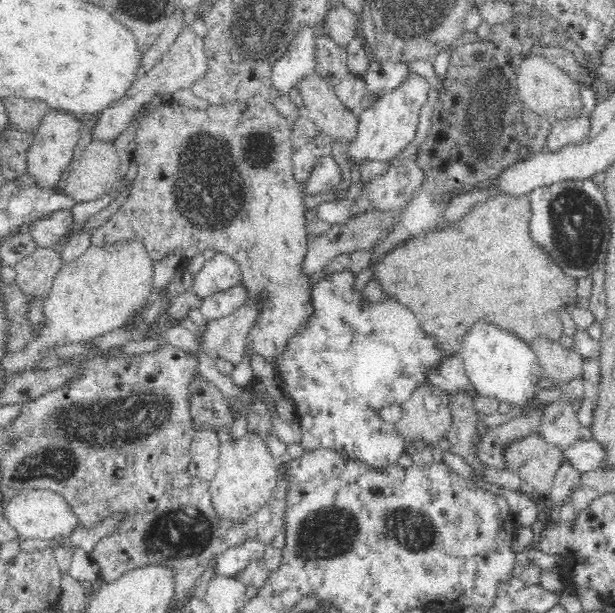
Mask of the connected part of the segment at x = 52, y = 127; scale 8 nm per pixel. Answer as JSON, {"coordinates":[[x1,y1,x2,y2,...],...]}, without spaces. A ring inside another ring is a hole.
{"coordinates":[[51,107,44,113,44,117,34,133,32,146,27,152,27,172,34,176,36,186,44,189,56,189,58,179,61,178,65,168,72,160,74,148,80,140,81,129,78,117,70,111]]}

